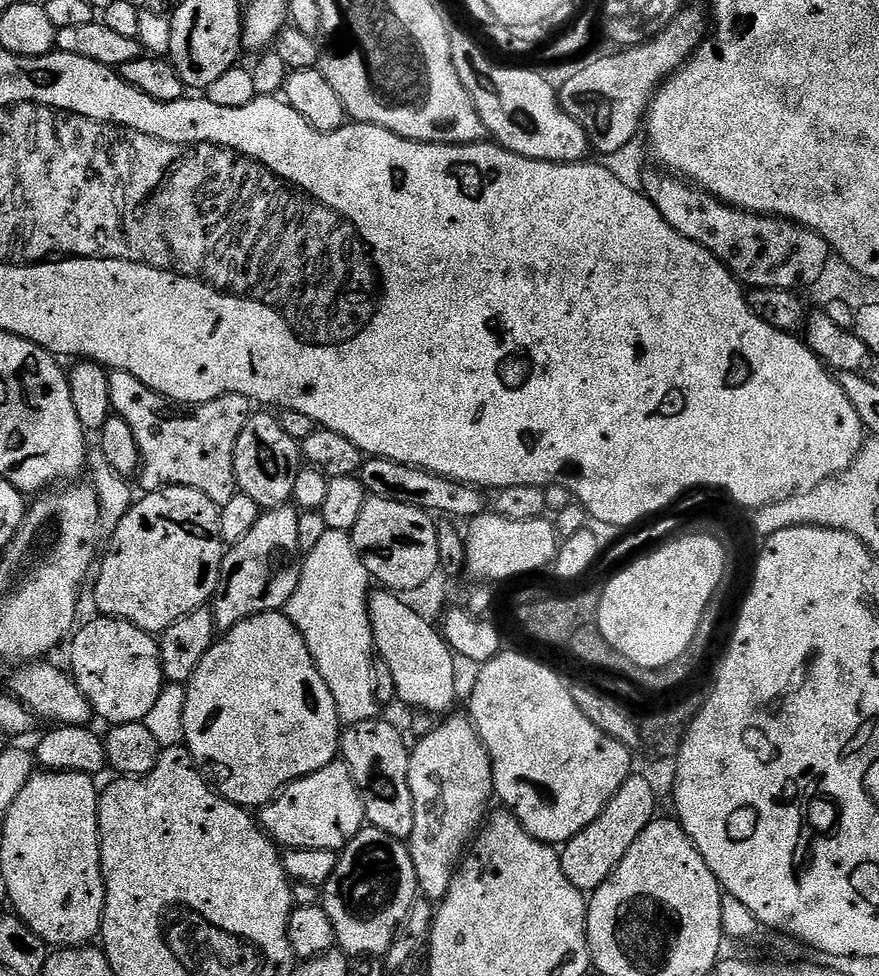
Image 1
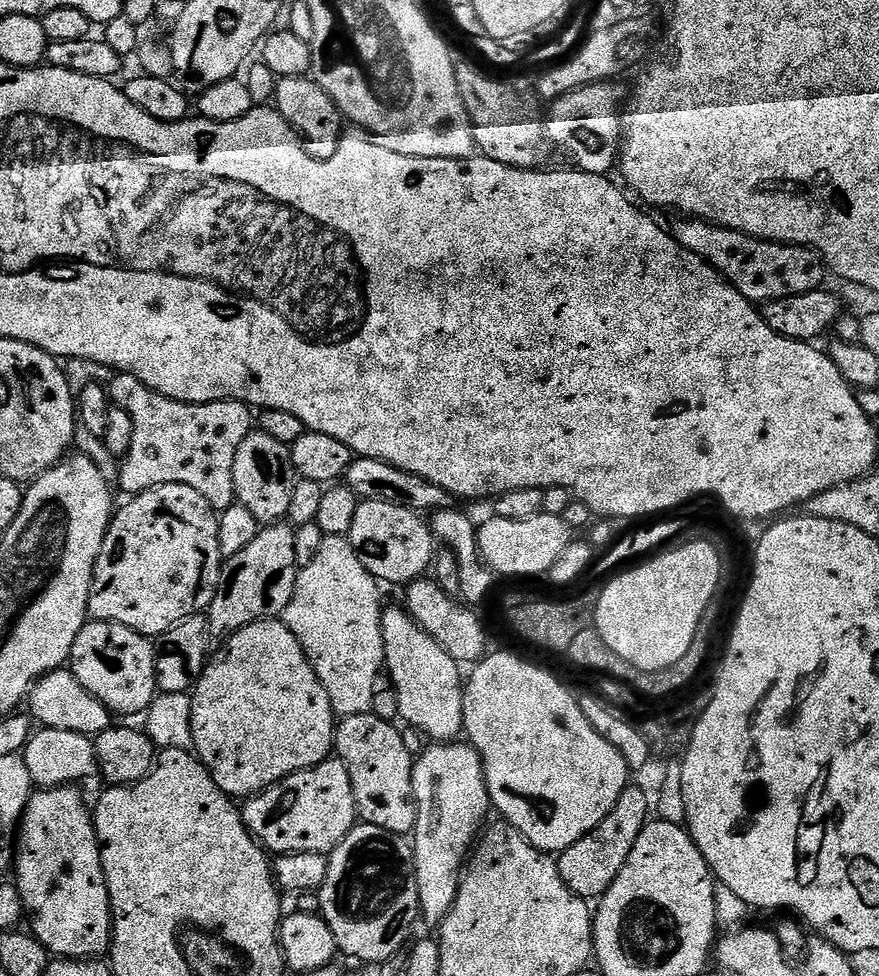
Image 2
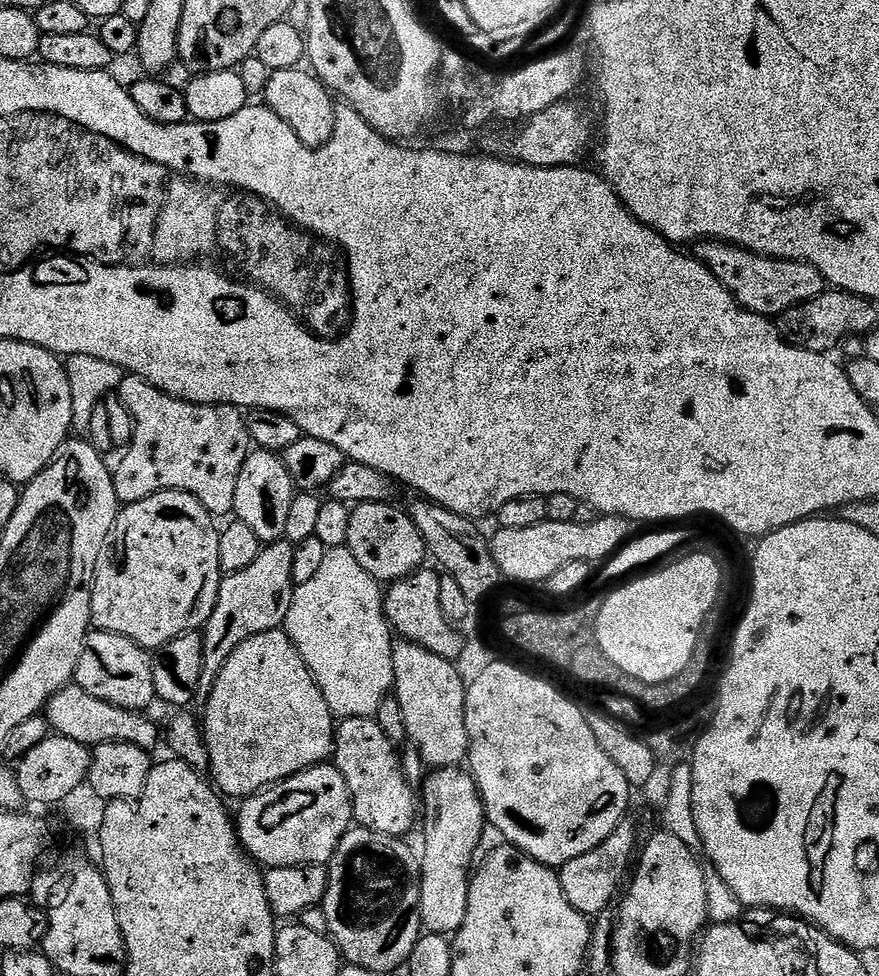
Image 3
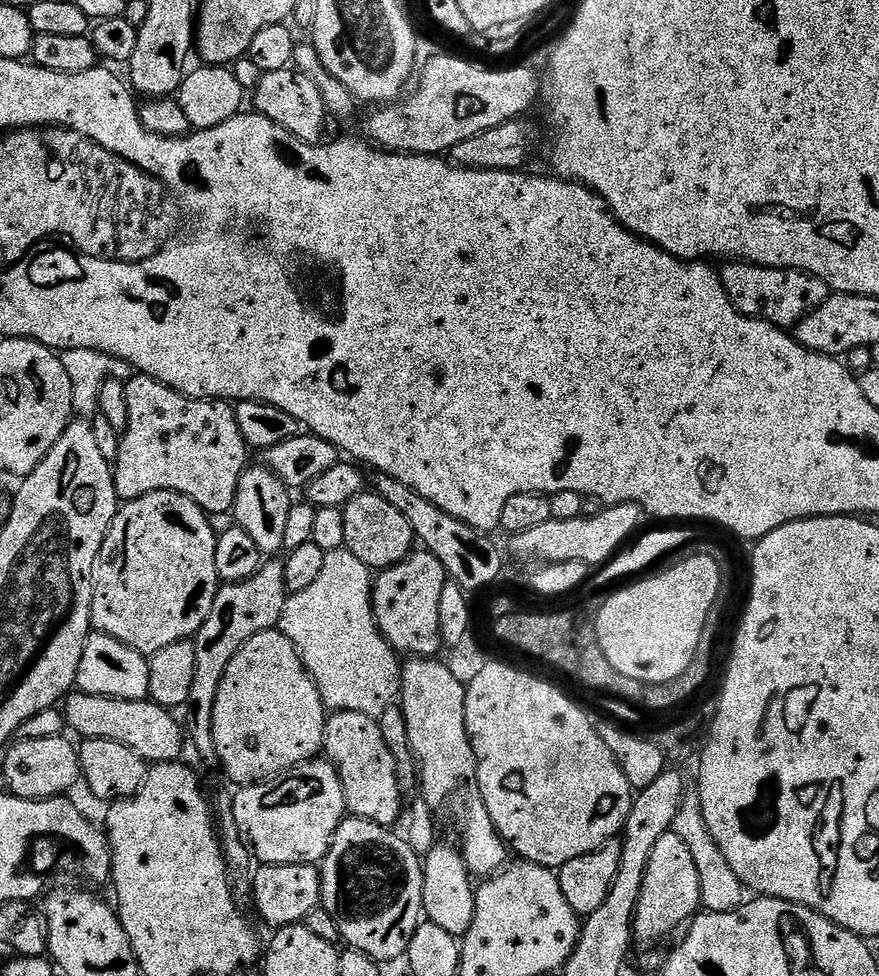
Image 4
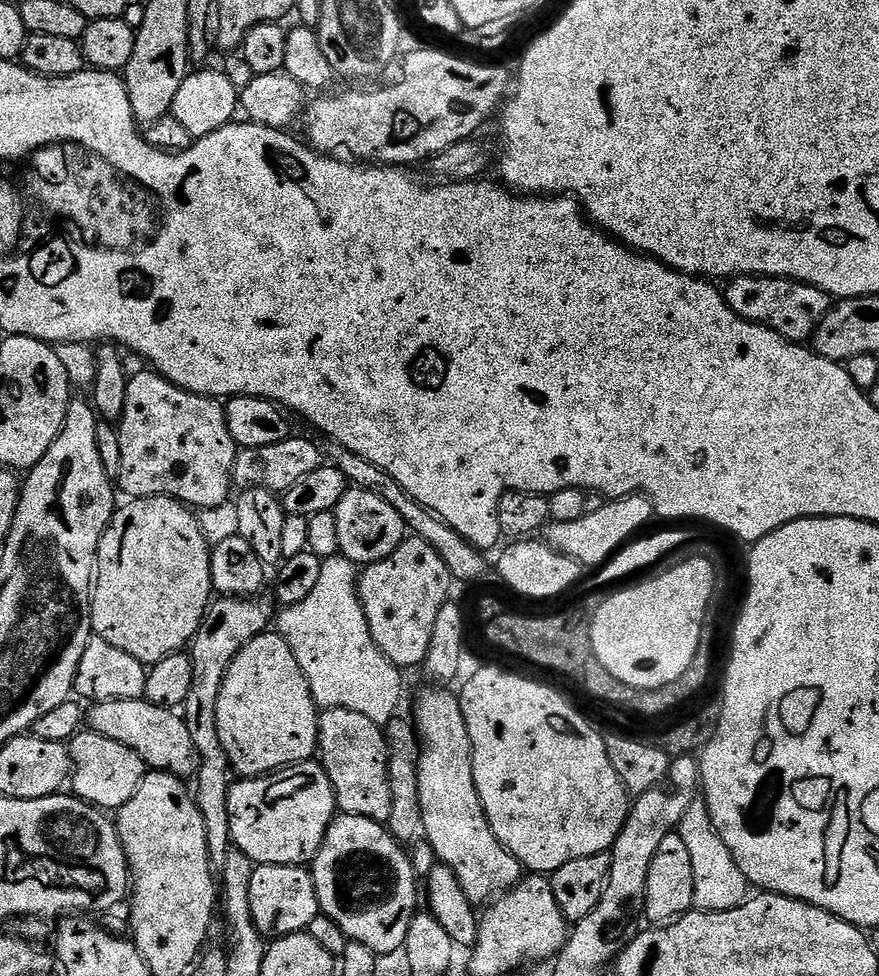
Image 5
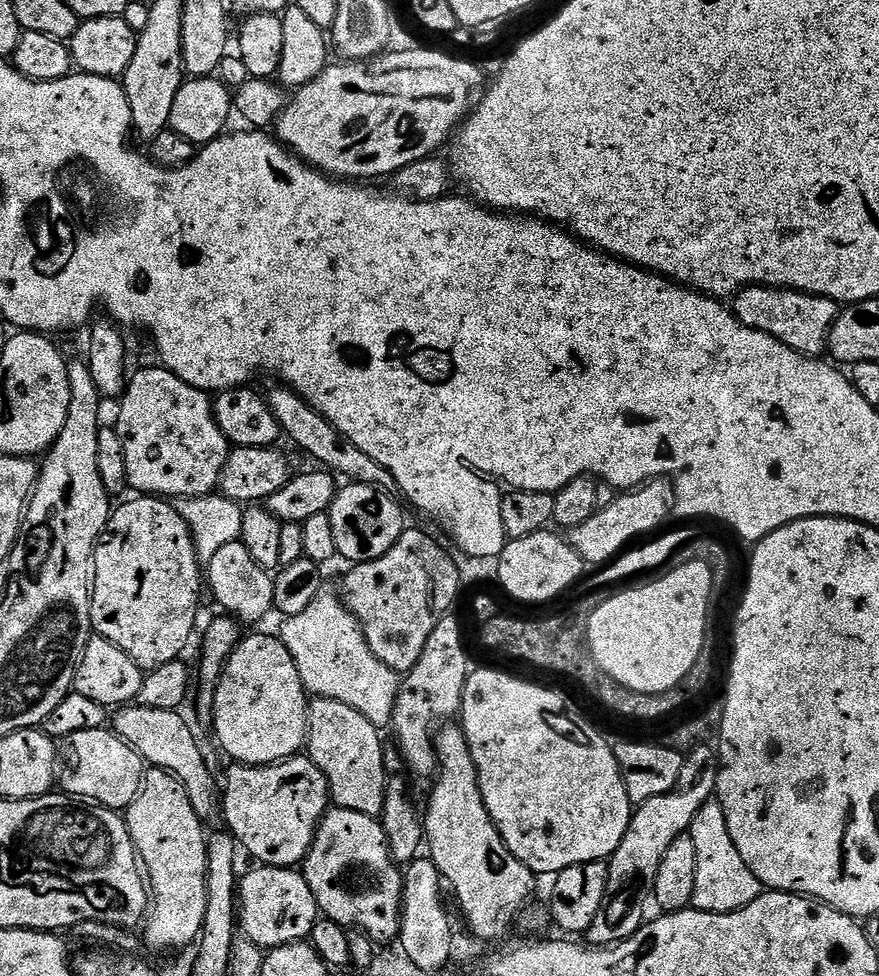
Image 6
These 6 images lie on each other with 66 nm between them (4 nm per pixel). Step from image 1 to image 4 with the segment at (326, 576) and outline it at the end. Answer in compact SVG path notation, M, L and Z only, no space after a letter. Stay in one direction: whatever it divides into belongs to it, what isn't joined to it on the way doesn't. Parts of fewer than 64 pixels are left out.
M345 546L333 552L324 553L318 579L312 585L306 586L306 590L291 593L282 610L279 631L284 632L286 638L290 638L290 642L294 642L329 713L353 712L379 718L388 707L397 703L401 695L402 660L386 642L386 638L380 633L380 627L376 625L376 619L372 613L373 583L373 569L366 567L362 558L354 558L354 554Z

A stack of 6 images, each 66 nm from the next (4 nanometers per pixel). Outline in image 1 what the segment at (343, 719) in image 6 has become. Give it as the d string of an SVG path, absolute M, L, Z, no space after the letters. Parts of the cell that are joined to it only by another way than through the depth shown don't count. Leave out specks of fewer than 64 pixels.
M383 718L367 720L343 729L340 737L340 752L343 763L352 769L352 777L364 800L364 818L371 827L390 834L395 840L411 841L414 830L414 798L410 794L408 775L410 774L410 748L404 745L404 736Z

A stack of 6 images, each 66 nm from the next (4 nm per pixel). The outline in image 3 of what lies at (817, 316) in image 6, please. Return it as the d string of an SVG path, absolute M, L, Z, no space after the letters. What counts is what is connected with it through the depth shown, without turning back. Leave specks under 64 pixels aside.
M705 240L697 243L694 255L703 262L710 274L722 282L740 307L759 316L778 318L786 310L808 300L818 298L826 291L826 281L814 266L802 260L773 260L740 248L737 244L726 244L718 240Z

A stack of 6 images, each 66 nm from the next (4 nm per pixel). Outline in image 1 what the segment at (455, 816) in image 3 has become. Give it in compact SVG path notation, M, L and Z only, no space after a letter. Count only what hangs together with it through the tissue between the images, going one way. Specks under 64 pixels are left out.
M467 715L447 717L445 724L440 724L417 748L410 752L410 774L408 785L414 798L414 830L410 841L410 851L414 870L420 887L419 895L431 902L443 901L446 890L450 890L450 882L454 869L459 865L470 841L477 835L478 829L485 823L489 815L488 803L493 803L492 760L488 756L480 734L472 725Z

